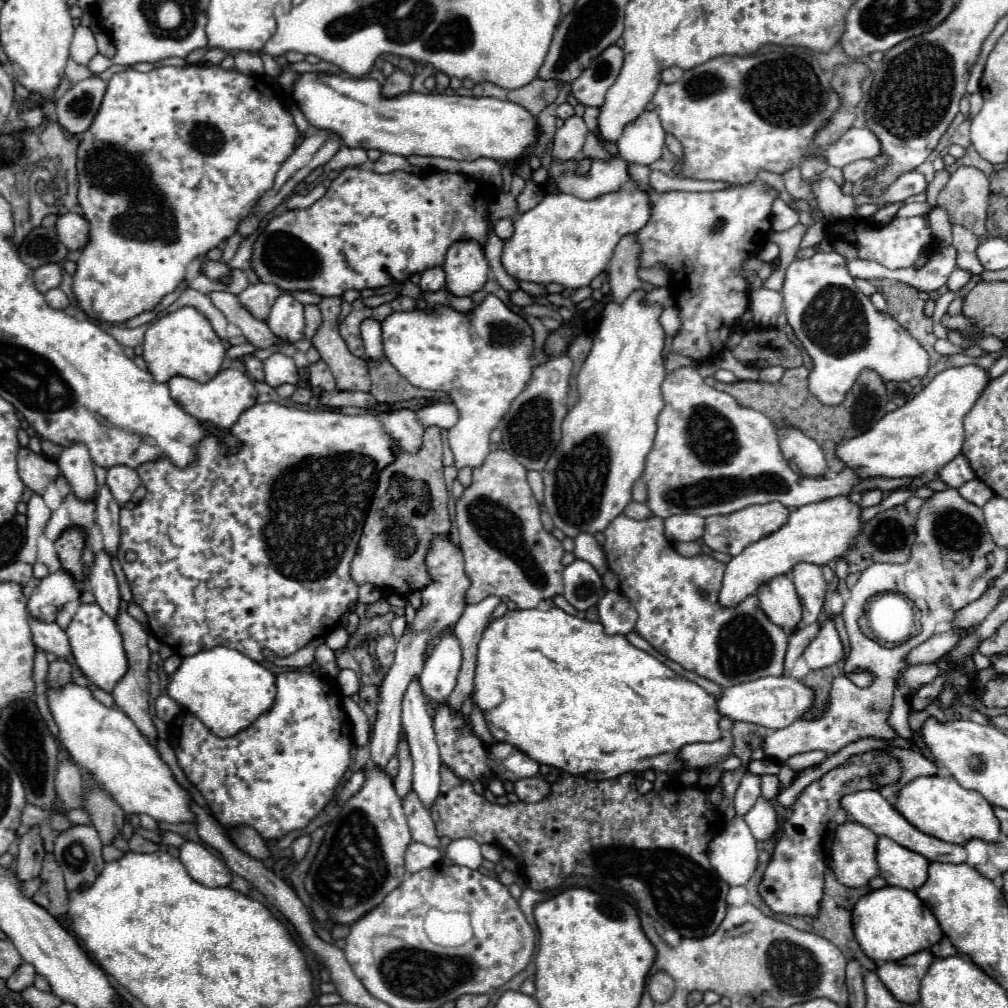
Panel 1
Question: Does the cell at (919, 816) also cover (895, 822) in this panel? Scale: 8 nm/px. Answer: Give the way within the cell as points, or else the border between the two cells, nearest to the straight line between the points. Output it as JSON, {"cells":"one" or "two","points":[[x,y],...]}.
{"cells":"two","points":[[893,805],[919,831],[947,843],[964,845]]}

